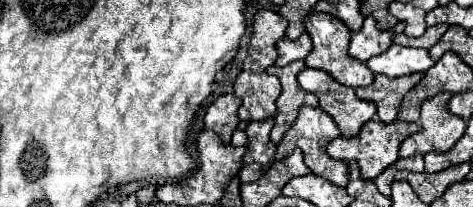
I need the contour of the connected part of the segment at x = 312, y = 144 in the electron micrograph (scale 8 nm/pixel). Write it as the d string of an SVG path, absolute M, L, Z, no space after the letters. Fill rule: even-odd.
M301 107L299 111L299 117L297 121L293 123L293 127L287 131L287 135L283 137L283 143L277 147L277 155L275 155L275 161L277 159L283 159L287 155L291 155L295 149L301 149L303 155L305 155L305 163L307 167L319 175L319 177L325 177L327 181L331 181L333 185L339 185L339 187L345 187L347 181L349 181L349 169L347 169L347 163L345 161L337 161L337 159L331 159L327 155L327 145L337 139L341 133L339 133L339 127L337 123L319 107Z

